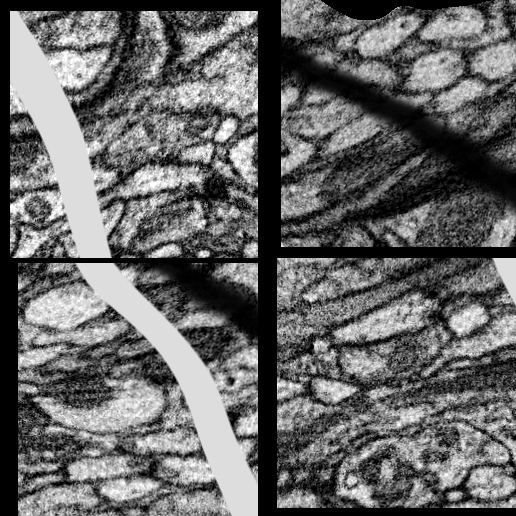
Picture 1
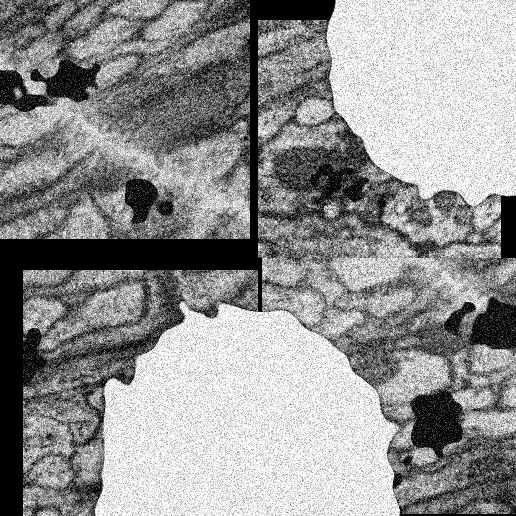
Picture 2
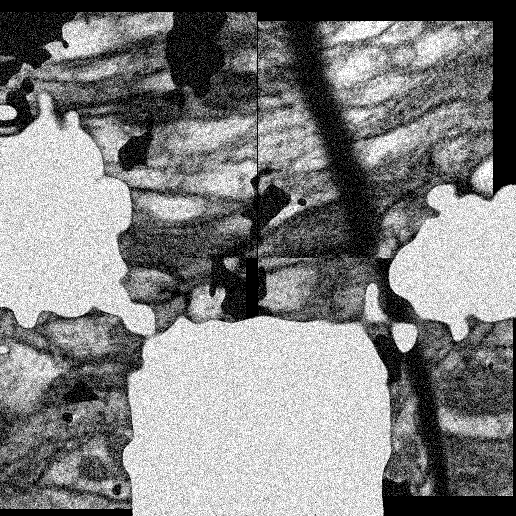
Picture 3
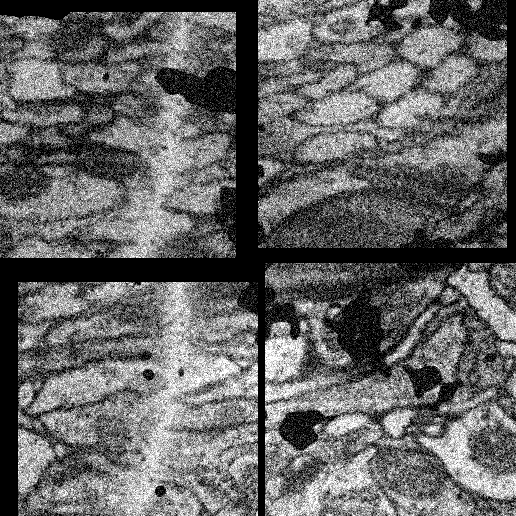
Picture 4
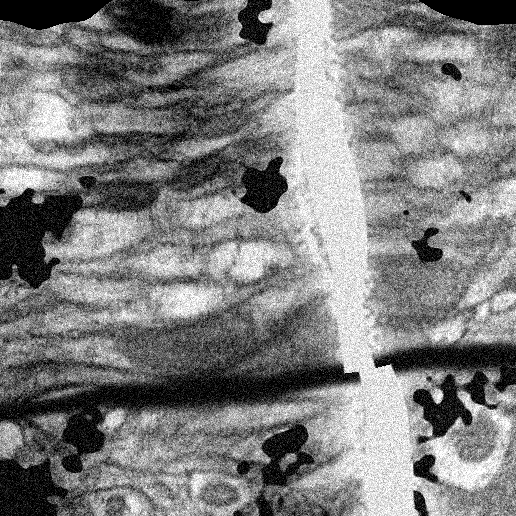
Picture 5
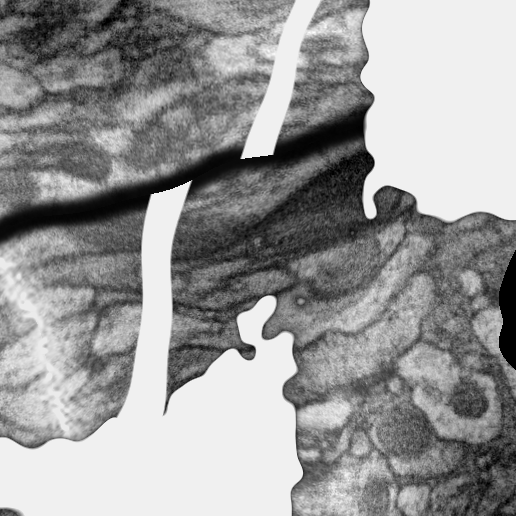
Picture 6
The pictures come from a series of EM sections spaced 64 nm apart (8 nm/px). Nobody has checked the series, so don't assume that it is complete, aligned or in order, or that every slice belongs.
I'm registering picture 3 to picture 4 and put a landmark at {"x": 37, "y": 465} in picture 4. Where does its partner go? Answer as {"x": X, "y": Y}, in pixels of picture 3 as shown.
{"x": 41, "y": 387}

